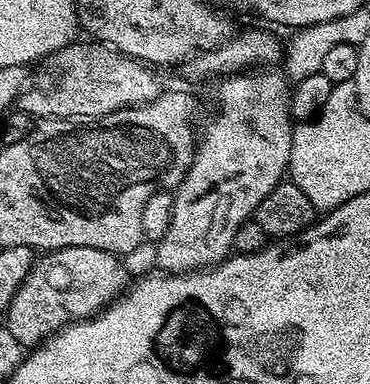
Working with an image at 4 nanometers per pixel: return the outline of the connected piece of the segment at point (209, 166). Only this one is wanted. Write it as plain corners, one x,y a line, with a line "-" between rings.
258,67
240,76
218,80
216,85
217,114
210,119
205,134
202,137
200,134
191,167
173,193
171,227
167,227
167,235
156,242
156,268
166,273
196,273
198,269
221,264
234,252
235,231
256,214
259,203
263,203
273,188
281,184
289,167
295,121
289,111
291,82
284,72
277,67

